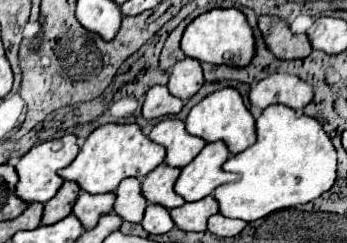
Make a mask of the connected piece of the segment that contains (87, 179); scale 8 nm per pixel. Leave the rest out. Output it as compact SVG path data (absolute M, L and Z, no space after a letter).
M103 124L91 132L87 142L81 146L77 158L61 170L65 180L79 182L81 190L91 194L103 194L117 190L119 182L127 176L143 178L165 160L165 150L157 146L149 136L143 134L139 124Z

